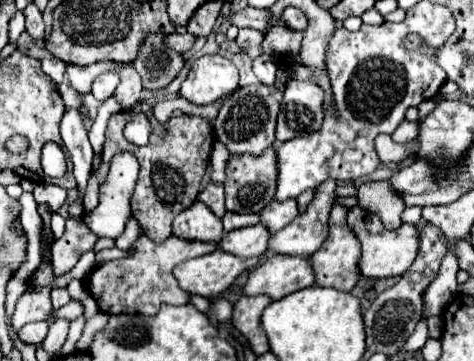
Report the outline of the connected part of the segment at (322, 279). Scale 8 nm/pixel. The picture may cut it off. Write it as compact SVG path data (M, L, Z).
M334 204L332 212L330 212L330 234L328 234L326 242L322 244L322 248L310 256L310 260L312 260L314 272L316 272L318 286L330 286L330 288L350 292L362 278L360 268L358 268L358 262L362 258L362 246L360 246L360 240L356 238L356 234L352 232L352 228L348 226L346 216L348 216L348 208L342 204Z

